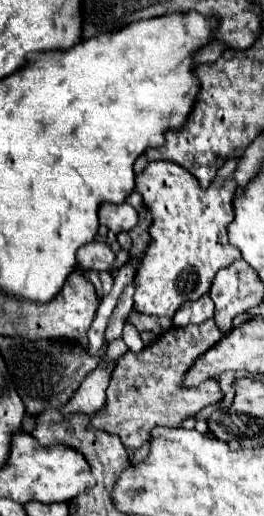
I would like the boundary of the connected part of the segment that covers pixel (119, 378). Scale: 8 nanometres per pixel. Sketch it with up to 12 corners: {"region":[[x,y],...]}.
{"region":[[215,320],[171,326],[115,366],[93,428],[141,448],[223,400],[219,380],[185,388],[223,338]]}

